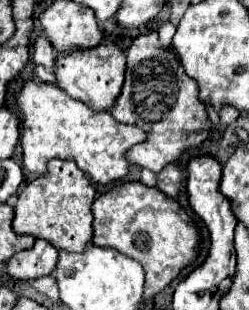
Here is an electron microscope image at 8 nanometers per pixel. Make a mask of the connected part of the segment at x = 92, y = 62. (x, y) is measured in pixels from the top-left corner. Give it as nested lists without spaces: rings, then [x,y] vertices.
[[[101,43],[95,49],[65,53],[55,65],[57,85],[67,91],[73,99],[83,101],[93,111],[111,111],[125,79],[125,53],[115,43]]]

